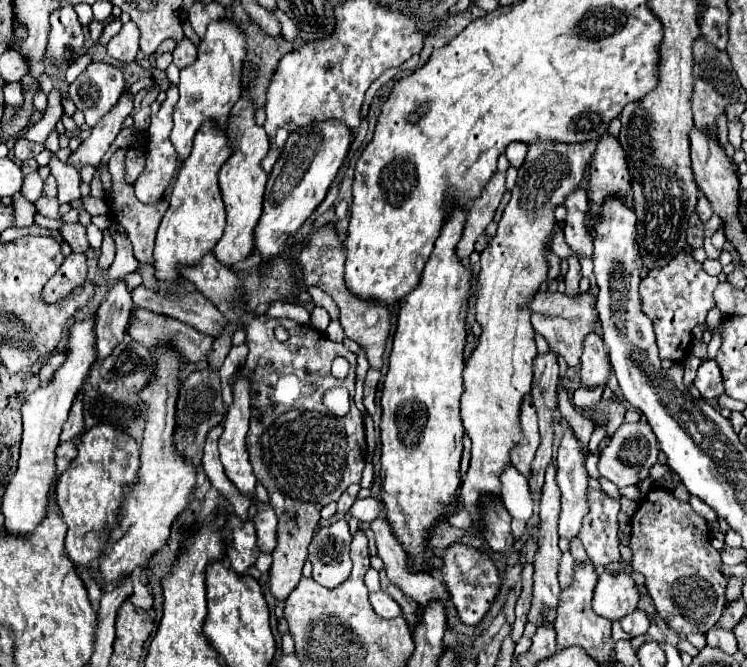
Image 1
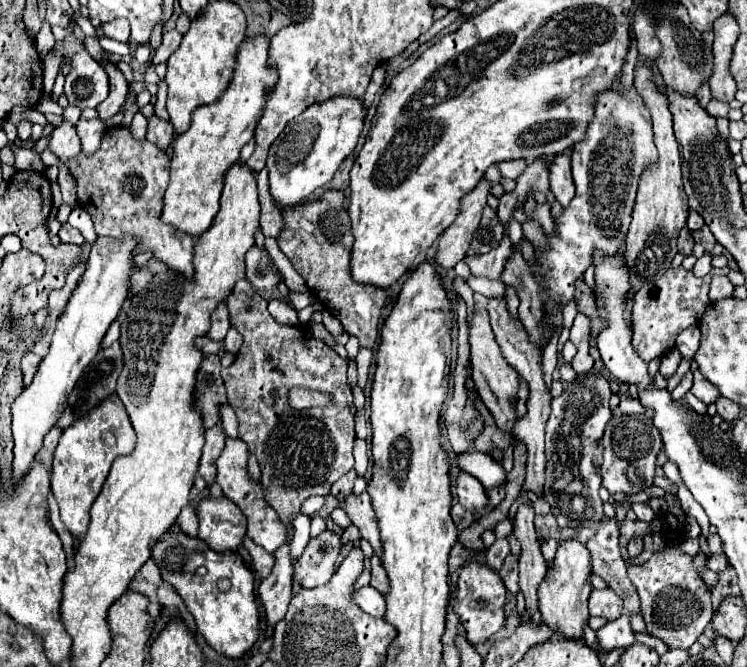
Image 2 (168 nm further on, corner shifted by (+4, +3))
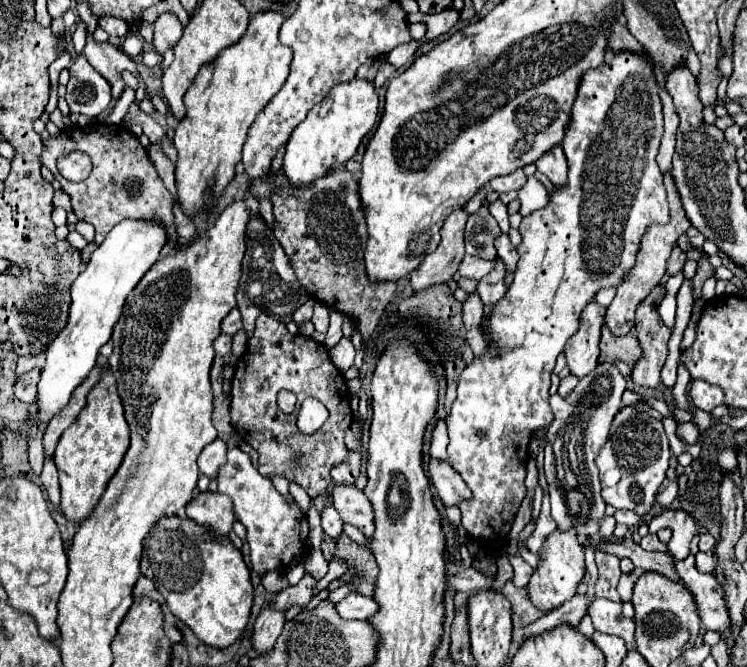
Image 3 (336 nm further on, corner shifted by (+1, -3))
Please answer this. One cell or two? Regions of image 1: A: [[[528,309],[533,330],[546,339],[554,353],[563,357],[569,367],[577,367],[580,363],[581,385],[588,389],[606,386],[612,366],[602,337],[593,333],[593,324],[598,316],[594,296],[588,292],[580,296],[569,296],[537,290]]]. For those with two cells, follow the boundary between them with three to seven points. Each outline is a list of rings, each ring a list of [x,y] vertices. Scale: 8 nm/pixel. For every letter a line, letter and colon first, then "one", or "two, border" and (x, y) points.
A: two, border (592, 332), (581, 342), (580, 362)

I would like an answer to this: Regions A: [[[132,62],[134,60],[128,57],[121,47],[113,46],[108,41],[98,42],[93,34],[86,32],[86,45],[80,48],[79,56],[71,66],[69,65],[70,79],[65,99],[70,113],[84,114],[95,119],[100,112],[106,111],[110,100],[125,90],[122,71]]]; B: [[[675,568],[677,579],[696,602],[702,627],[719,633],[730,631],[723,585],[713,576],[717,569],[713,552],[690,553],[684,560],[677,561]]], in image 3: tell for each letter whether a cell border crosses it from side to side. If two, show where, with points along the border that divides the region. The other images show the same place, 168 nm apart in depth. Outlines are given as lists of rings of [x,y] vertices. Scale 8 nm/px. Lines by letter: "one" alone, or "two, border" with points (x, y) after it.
A: two, border (79, 52), (107, 81), (110, 86), (110, 93), (113, 96)
B: two, border (695, 555), (694, 563), (696, 568), (702, 572), (712, 573)

